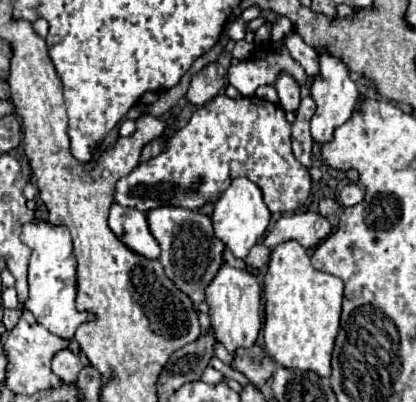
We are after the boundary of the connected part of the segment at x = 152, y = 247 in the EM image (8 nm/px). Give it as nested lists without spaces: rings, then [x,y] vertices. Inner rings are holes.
[[[113,203],[111,215],[109,215],[109,227],[135,253],[141,253],[143,257],[149,257],[149,259],[159,257],[161,247],[149,231],[145,213]]]

